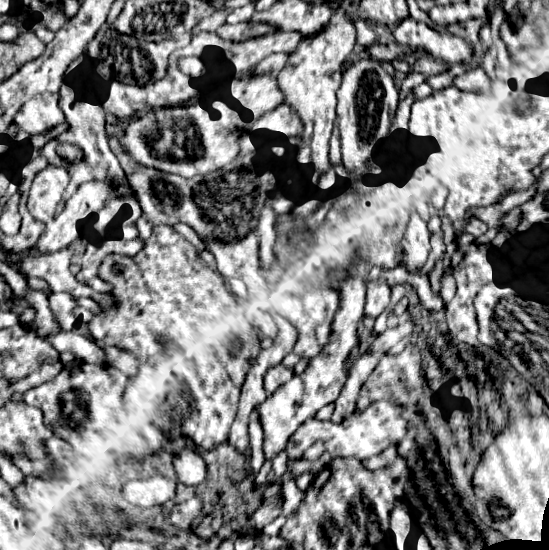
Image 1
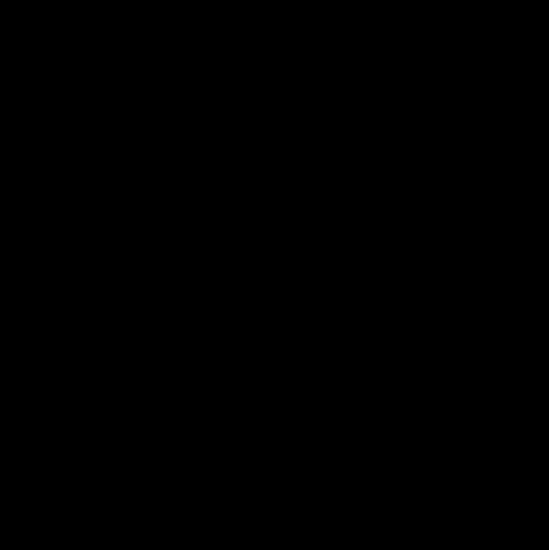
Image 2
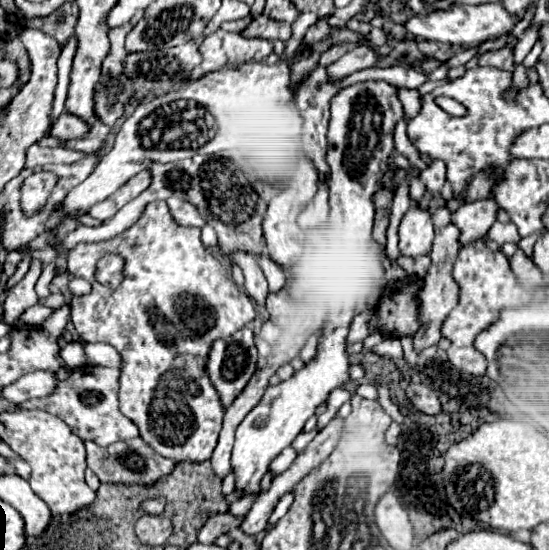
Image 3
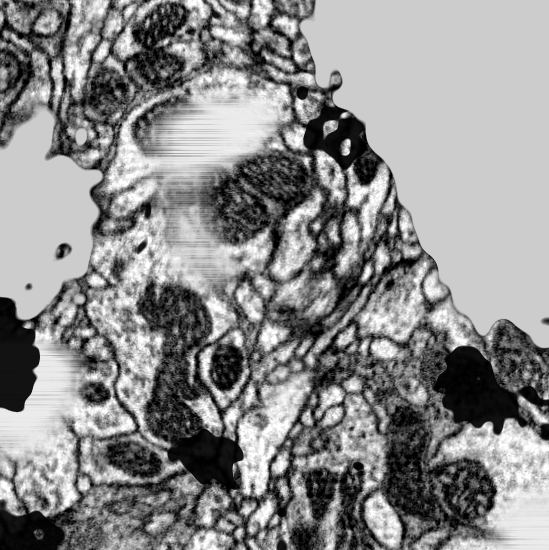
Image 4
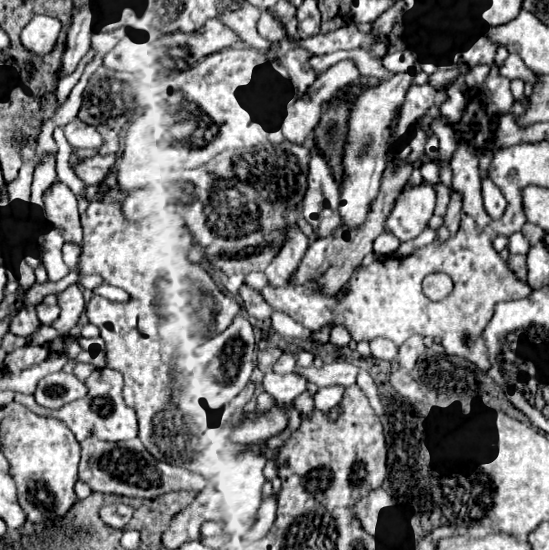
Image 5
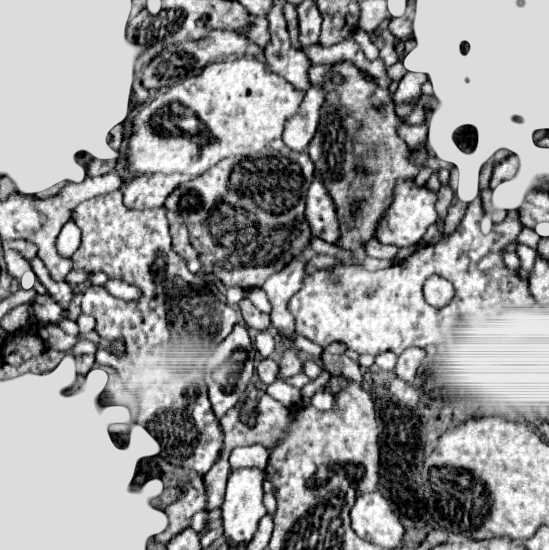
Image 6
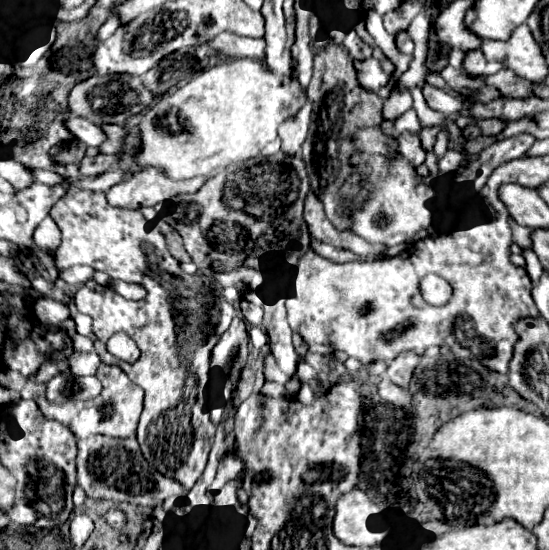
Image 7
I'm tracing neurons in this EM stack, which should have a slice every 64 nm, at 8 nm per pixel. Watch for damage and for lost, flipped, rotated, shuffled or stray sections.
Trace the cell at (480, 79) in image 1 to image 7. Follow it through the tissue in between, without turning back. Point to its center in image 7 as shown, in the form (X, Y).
(475, 63)

